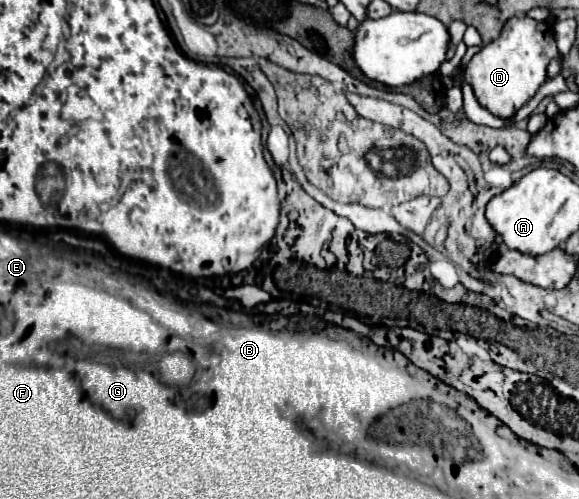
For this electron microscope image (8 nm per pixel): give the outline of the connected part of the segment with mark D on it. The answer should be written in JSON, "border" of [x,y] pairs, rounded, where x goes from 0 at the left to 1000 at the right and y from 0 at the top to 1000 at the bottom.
{"border":[[[888,32],[870,48],[857,80],[832,92],[829,104],[815,112],[805,132],[801,160],[815,172],[829,212],[846,220],[853,232],[877,236],[943,164],[943,132],[957,112],[964,112],[964,96],[953,52],[912,32]]]}

